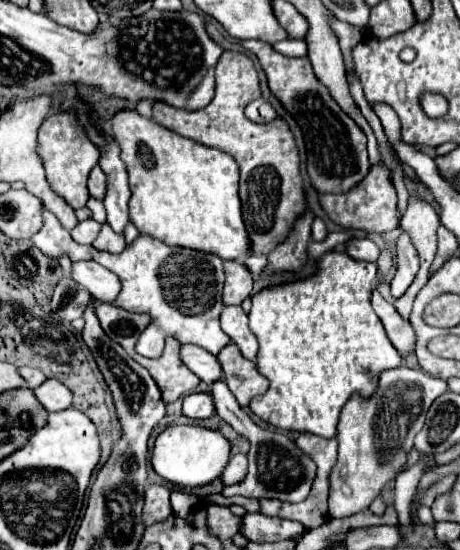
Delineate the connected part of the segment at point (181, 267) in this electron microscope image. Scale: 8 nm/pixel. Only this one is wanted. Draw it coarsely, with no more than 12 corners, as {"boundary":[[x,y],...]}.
{"boundary":[[44,209],[48,257],[92,259],[116,299],[150,315],[136,351],[166,337],[220,353],[222,259],[138,235],[122,253],[78,245]]}

